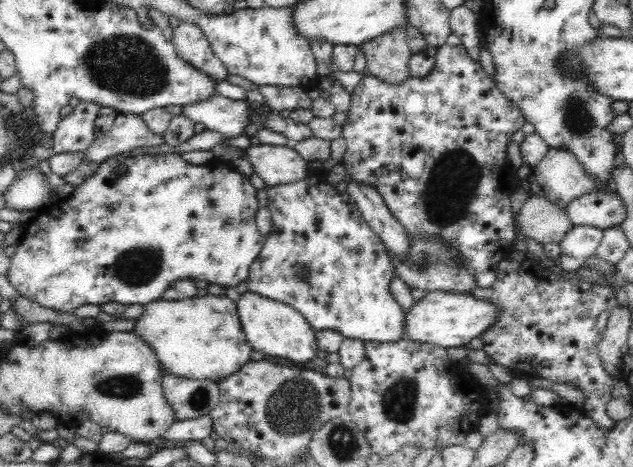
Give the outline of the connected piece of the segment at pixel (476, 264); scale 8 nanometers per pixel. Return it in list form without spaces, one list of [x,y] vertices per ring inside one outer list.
[[[443,44],[437,48],[436,59],[431,71],[421,78],[407,77],[399,84],[391,84],[381,81],[378,77],[364,75],[351,93],[351,104],[346,111],[347,120],[341,125],[341,136],[345,138],[347,151],[341,162],[346,169],[347,175],[363,186],[375,188],[387,208],[395,219],[404,227],[410,238],[428,240],[429,238],[441,238],[445,246],[451,252],[451,258],[455,258],[457,264],[465,266],[475,280],[479,288],[488,288],[498,278],[498,267],[505,259],[505,253],[513,248],[517,241],[513,228],[513,216],[511,216],[511,202],[509,195],[517,188],[515,168],[508,166],[505,154],[506,145],[511,135],[523,127],[526,119],[522,111],[505,97],[487,73],[483,70],[480,62],[476,62],[463,45],[451,46]]]

